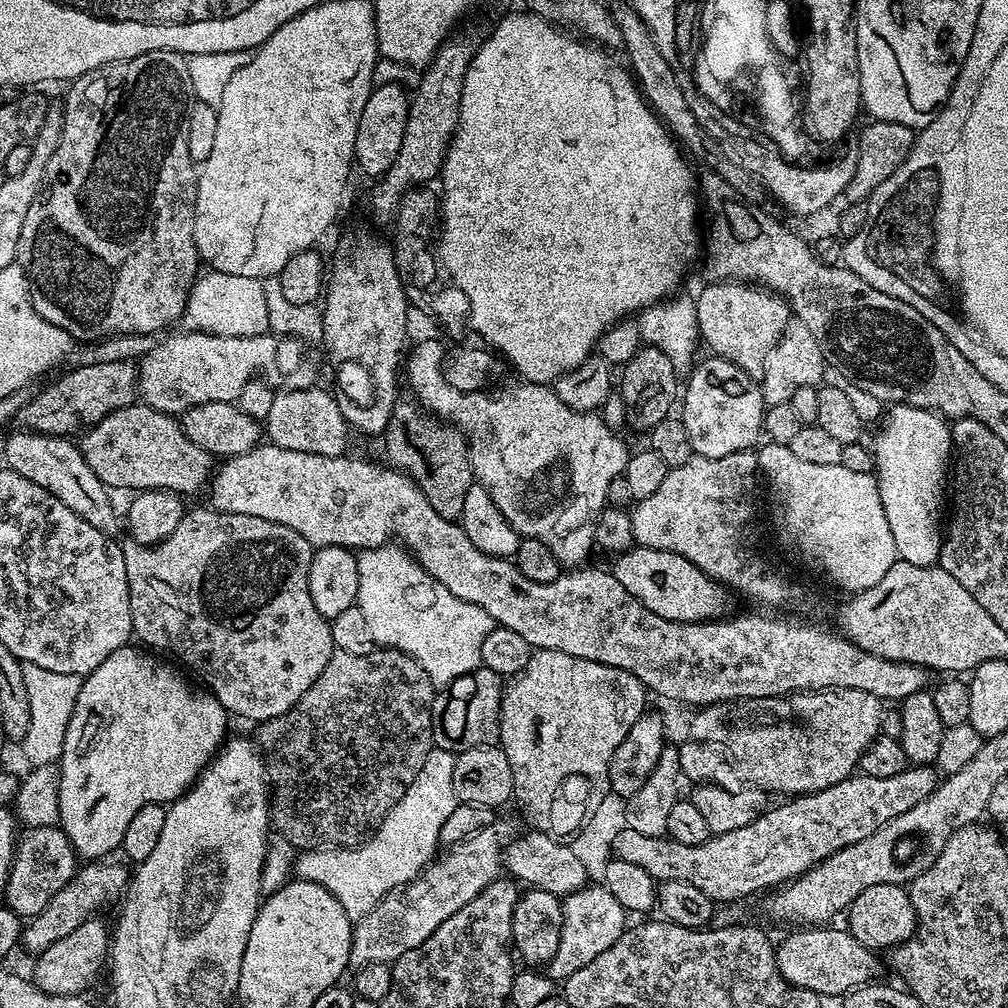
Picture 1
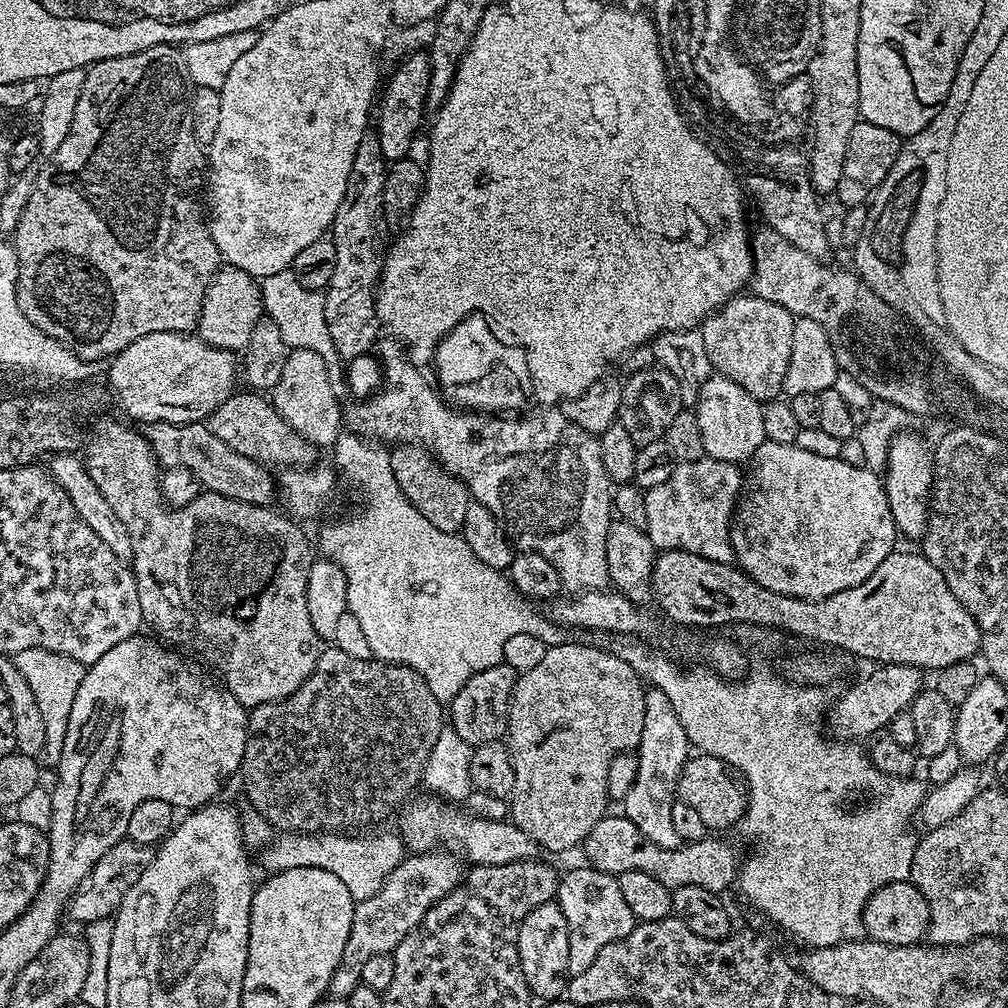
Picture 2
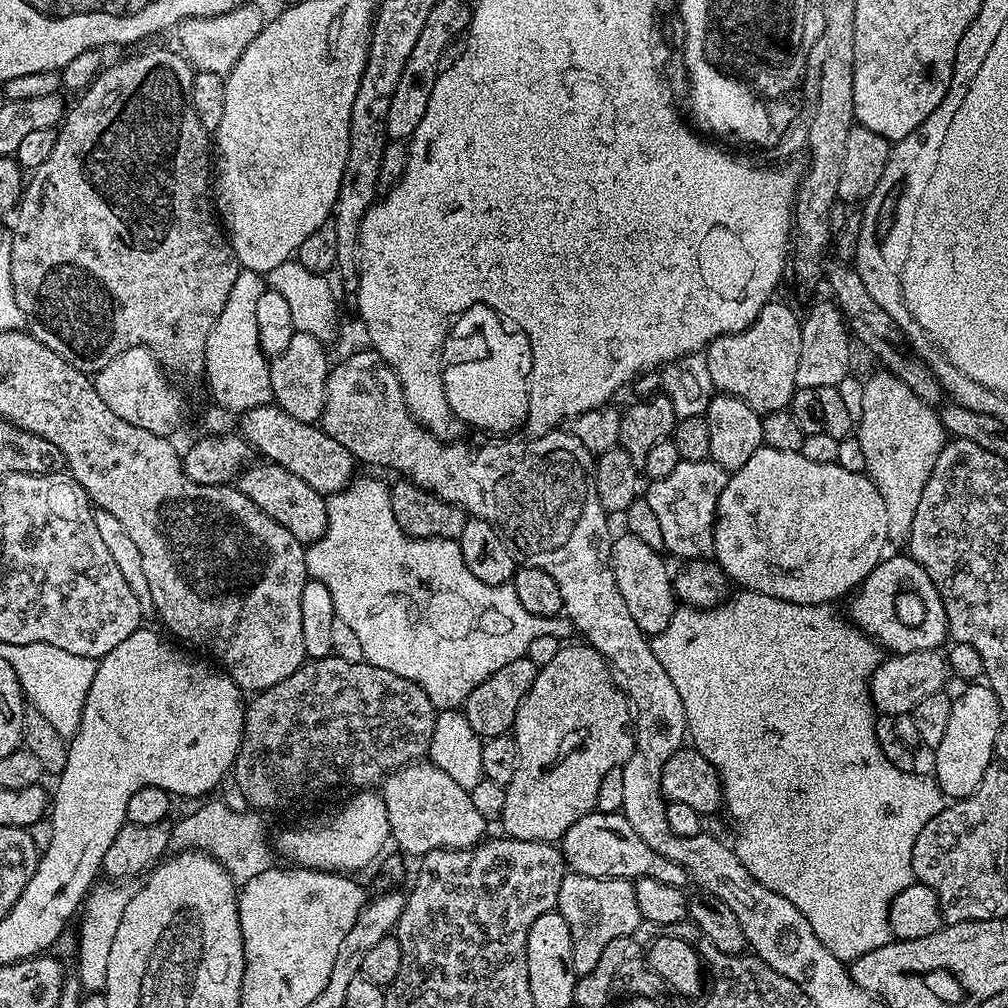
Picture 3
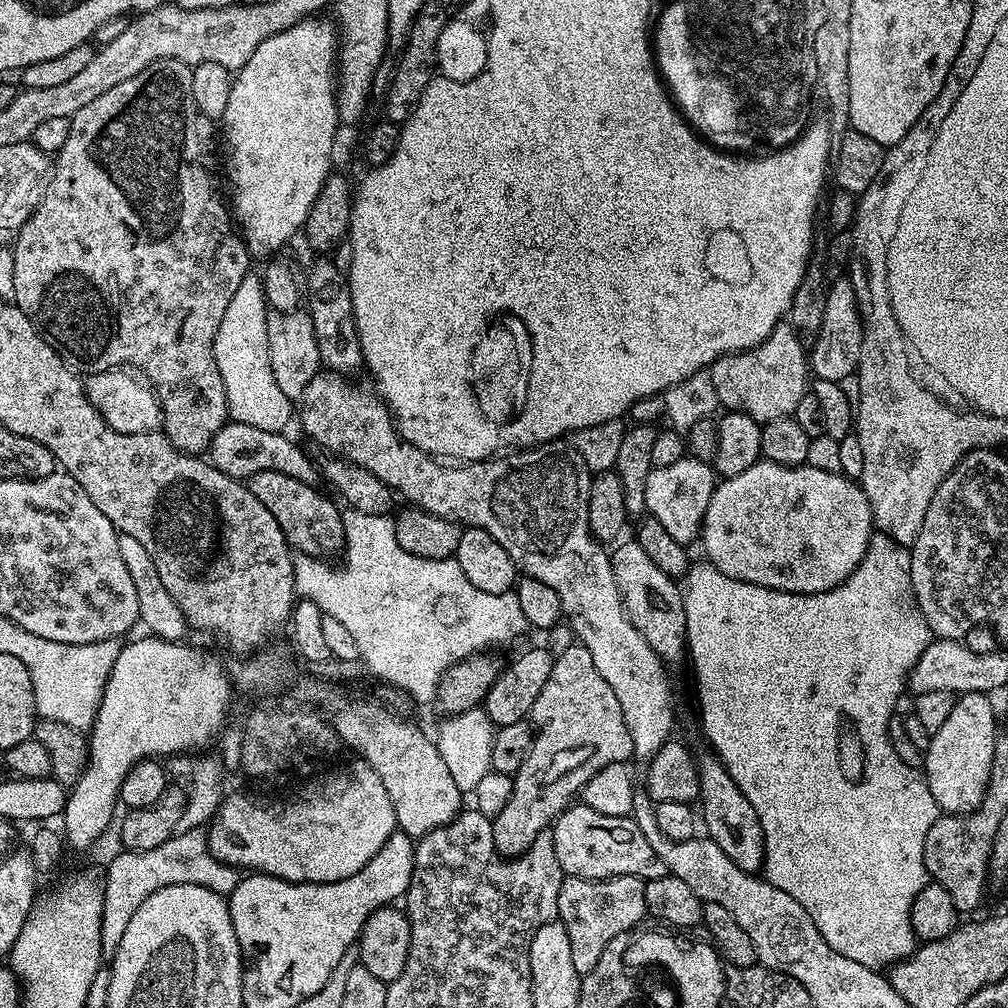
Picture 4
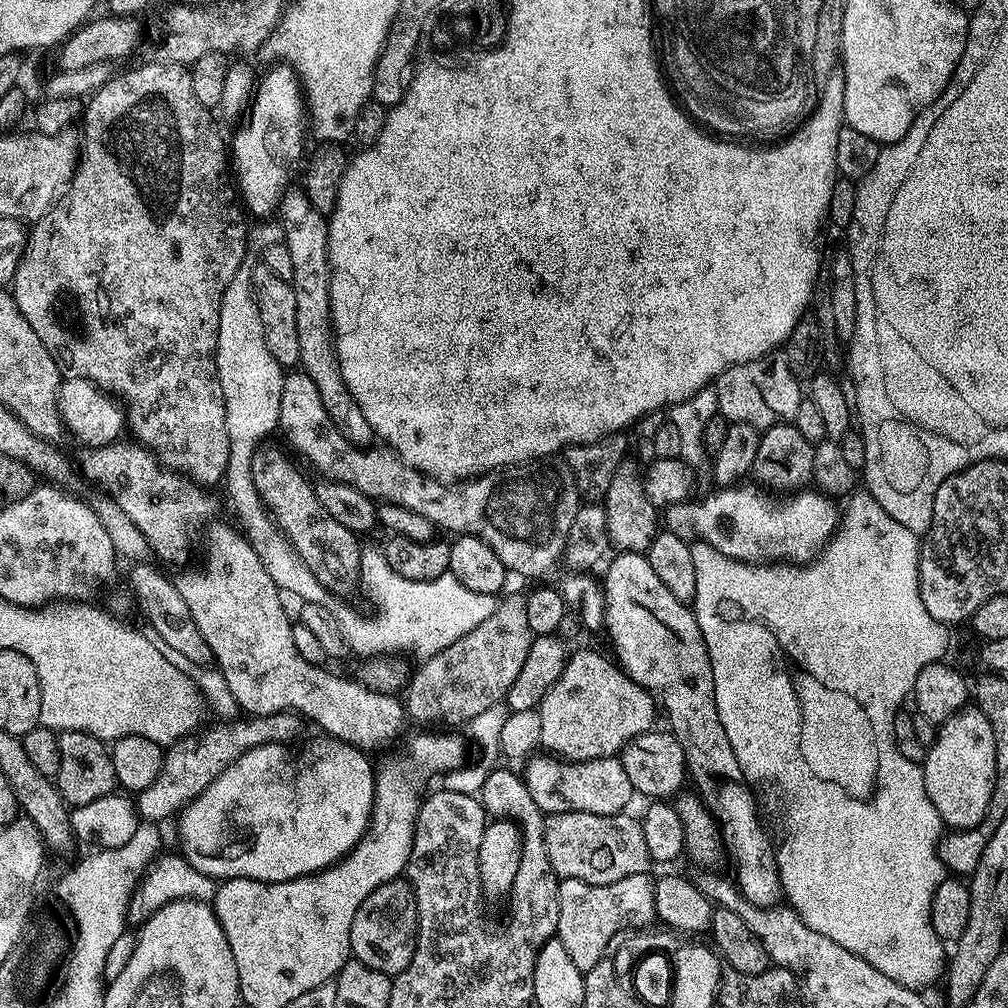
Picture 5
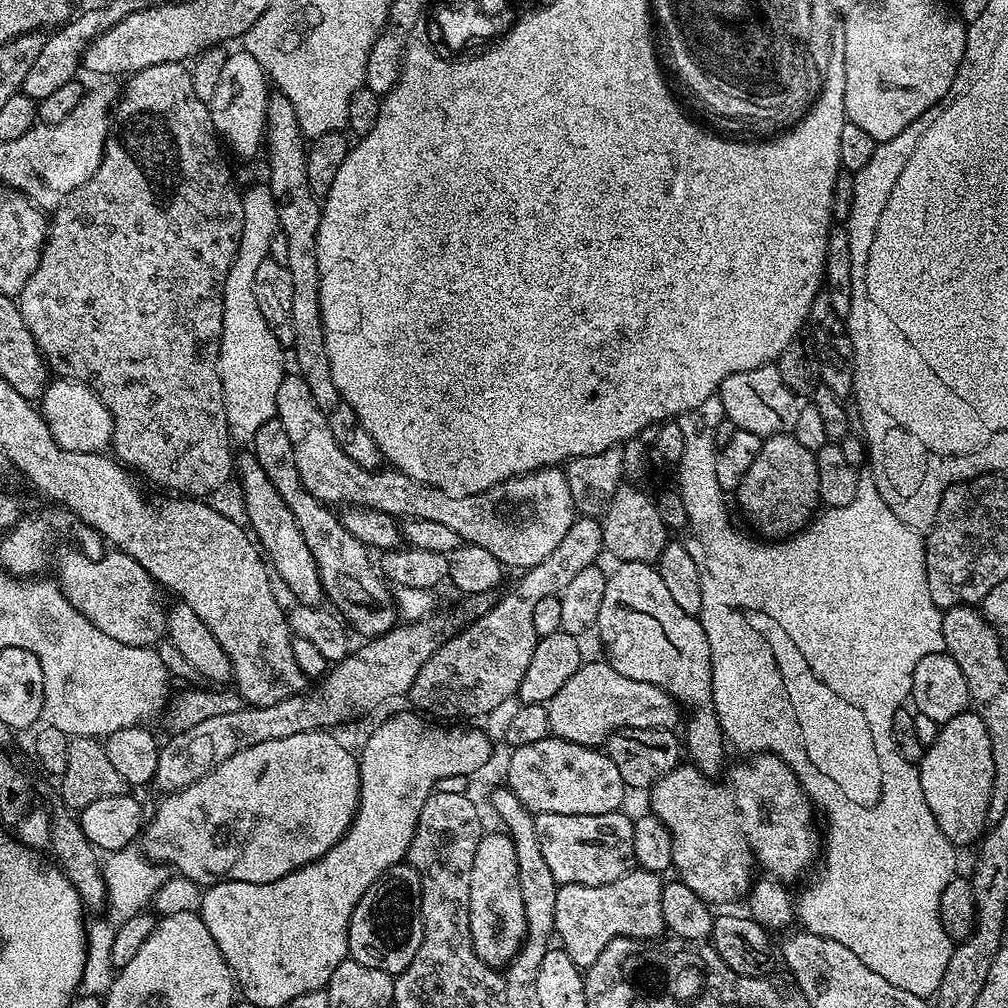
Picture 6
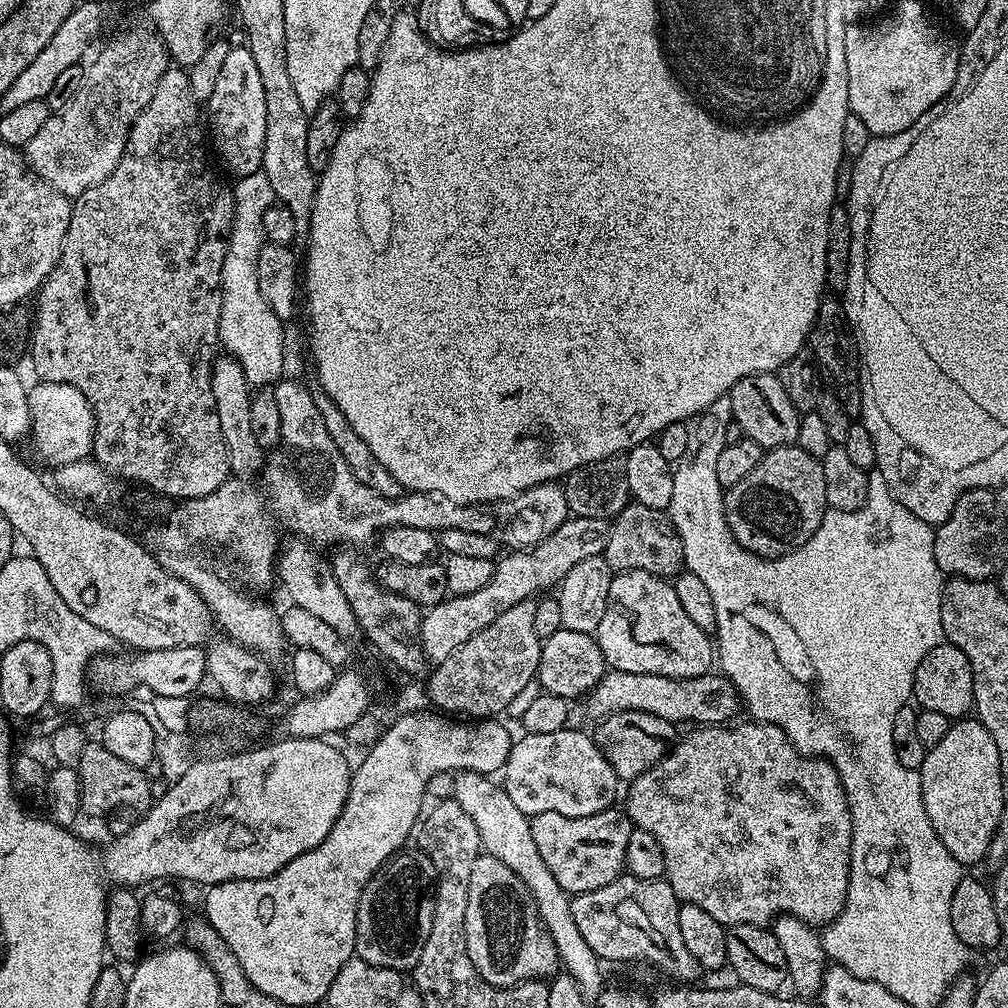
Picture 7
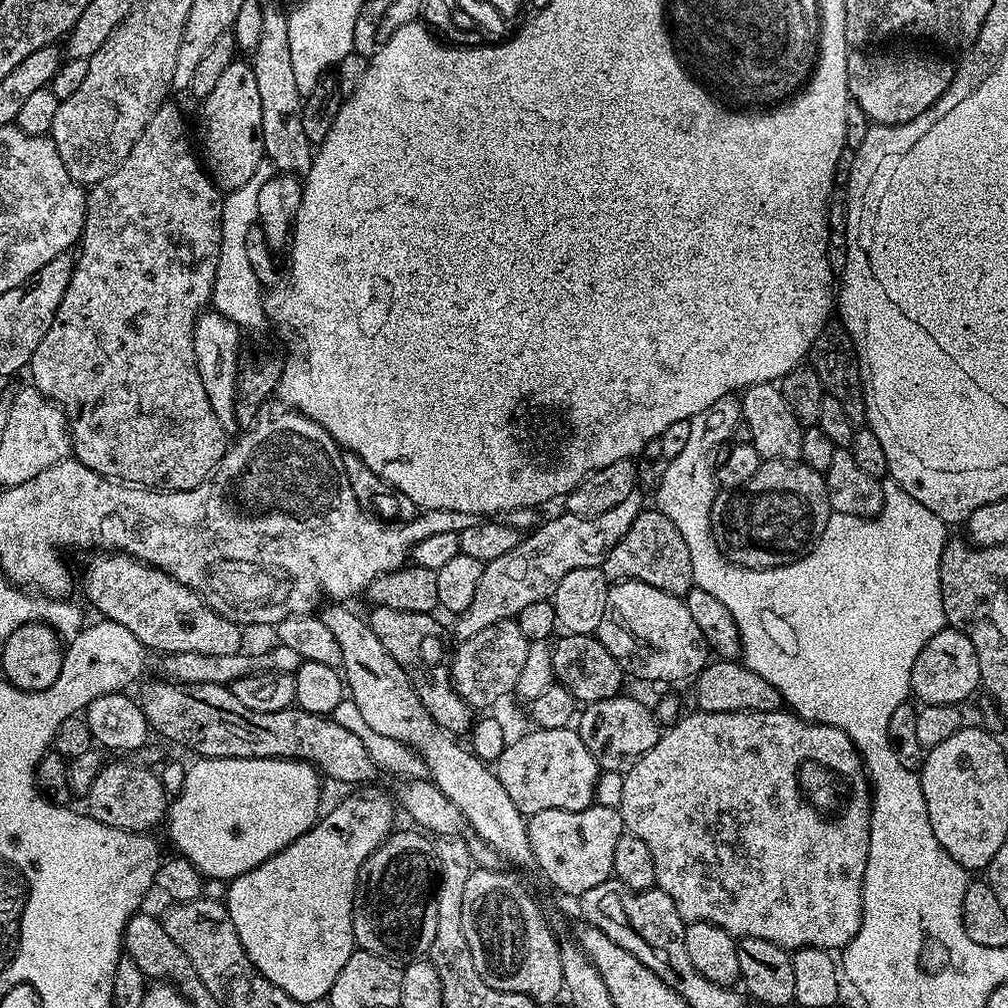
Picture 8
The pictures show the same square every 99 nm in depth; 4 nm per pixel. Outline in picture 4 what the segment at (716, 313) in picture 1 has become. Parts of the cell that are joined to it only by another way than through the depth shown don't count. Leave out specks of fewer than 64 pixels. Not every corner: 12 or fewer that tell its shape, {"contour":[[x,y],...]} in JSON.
{"contour":[[788,322],[718,358],[719,407],[761,426],[810,388],[805,341]]}

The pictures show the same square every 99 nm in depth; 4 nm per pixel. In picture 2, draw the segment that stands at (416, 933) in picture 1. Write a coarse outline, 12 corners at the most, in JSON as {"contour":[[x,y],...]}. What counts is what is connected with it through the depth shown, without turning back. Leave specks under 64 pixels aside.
{"contour":[[447,850],[405,855],[356,904],[328,996],[347,1000],[370,958],[395,952],[460,885]]}

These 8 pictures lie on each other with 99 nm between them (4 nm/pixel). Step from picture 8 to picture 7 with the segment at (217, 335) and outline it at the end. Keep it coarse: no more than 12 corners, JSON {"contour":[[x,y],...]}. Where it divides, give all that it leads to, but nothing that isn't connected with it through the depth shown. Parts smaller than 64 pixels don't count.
{"contour":[[235,358],[212,361],[228,467],[252,478],[266,452],[250,426],[250,385]]}

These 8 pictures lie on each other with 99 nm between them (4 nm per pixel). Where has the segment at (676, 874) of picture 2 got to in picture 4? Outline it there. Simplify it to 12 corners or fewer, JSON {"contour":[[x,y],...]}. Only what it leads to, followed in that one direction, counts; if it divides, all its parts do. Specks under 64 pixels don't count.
{"contour":[[576,802],[551,825],[565,877],[669,875],[631,816]]}

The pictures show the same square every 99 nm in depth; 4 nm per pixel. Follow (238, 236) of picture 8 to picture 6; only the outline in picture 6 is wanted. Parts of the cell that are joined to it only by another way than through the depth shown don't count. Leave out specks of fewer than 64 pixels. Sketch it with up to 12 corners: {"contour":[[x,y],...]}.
{"contour":[[242,196],[242,242],[226,274],[220,381],[228,435],[277,419],[285,349],[258,310],[278,206]]}

